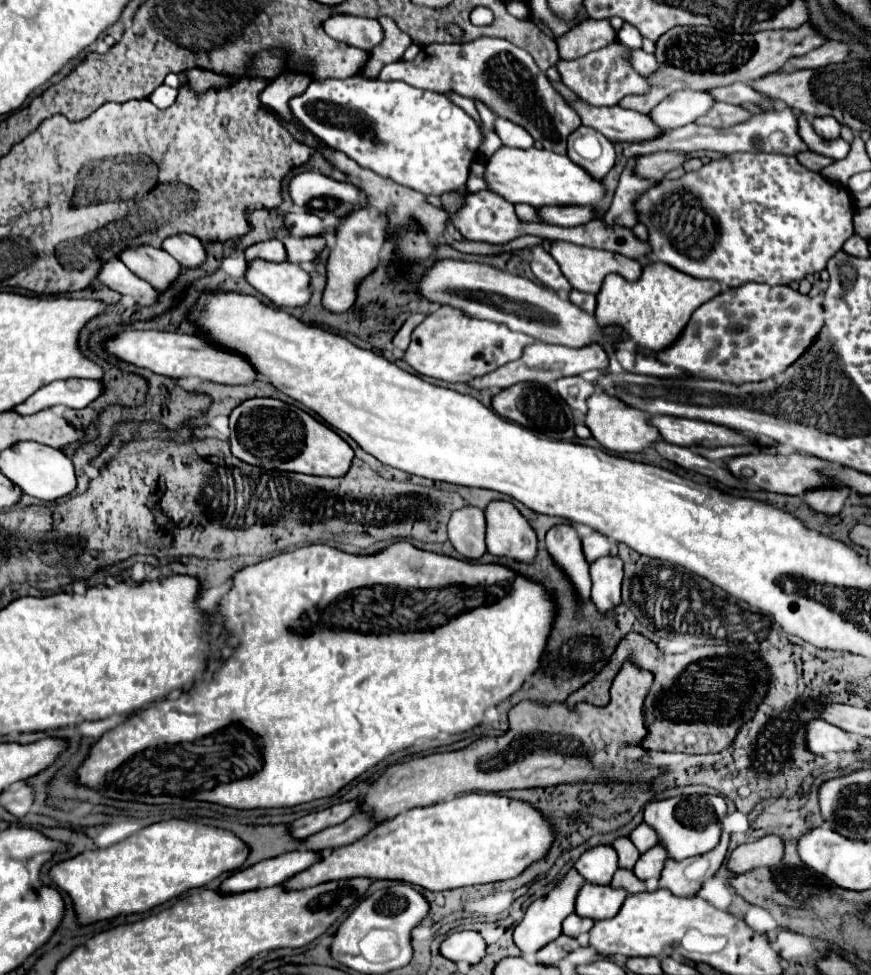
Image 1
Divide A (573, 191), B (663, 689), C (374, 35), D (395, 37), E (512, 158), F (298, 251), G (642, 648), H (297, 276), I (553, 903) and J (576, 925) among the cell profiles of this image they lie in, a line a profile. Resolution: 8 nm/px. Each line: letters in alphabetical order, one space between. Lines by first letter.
A E
B G
C
D
F
H
I
J

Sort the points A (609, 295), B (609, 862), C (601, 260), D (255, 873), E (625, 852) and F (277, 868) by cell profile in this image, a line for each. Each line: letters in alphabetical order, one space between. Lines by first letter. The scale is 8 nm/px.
A
B
C
D F
E

